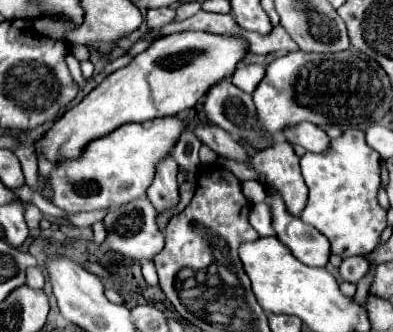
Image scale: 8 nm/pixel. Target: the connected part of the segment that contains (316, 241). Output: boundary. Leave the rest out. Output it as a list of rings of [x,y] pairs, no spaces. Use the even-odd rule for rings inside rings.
[[[268,195],[268,205],[272,209],[276,235],[292,251],[292,255],[304,265],[326,267],[330,257],[328,239],[314,227],[302,223],[298,217],[292,217],[280,197]]]

